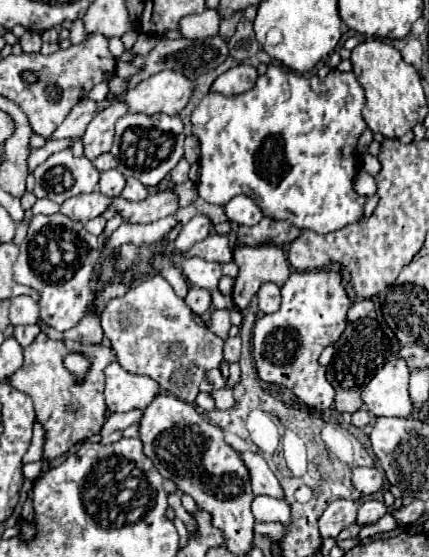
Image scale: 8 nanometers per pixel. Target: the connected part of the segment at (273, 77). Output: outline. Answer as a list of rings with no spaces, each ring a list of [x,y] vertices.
[[[269,65],[267,73],[261,75],[255,83],[255,87],[243,95],[235,95],[235,97],[225,97],[225,95],[219,95],[219,93],[207,93],[203,97],[203,101],[199,103],[199,107],[193,111],[191,115],[191,123],[193,123],[193,135],[199,139],[201,143],[201,159],[199,159],[199,165],[201,165],[201,173],[199,173],[199,181],[197,181],[197,191],[199,191],[199,197],[203,197],[207,203],[215,203],[215,205],[227,205],[233,197],[237,195],[247,195],[251,197],[257,207],[261,209],[261,213],[265,217],[271,217],[271,219],[277,219],[277,221],[289,221],[293,223],[297,229],[305,231],[305,229],[311,229],[315,233],[331,233],[331,231],[337,231],[349,223],[357,223],[363,219],[363,209],[365,209],[365,203],[367,203],[367,197],[359,195],[355,189],[353,189],[353,179],[357,175],[357,141],[359,137],[363,135],[363,131],[367,129],[367,123],[361,115],[365,107],[365,93],[363,93],[363,87],[359,85],[357,77],[353,73],[341,73],[337,69],[333,69],[327,77],[317,77],[317,75],[299,75],[295,71],[289,71],[285,69],[283,65]]]

